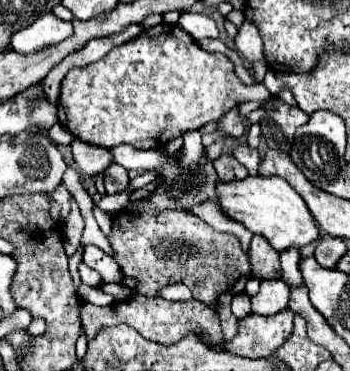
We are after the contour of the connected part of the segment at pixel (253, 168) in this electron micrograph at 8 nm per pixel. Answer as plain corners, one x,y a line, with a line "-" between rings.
248,144
244,146
236,146
234,148
234,158
248,168
250,176
256,176
258,174
258,164
260,164
260,156
258,156
258,150
256,148
250,148

